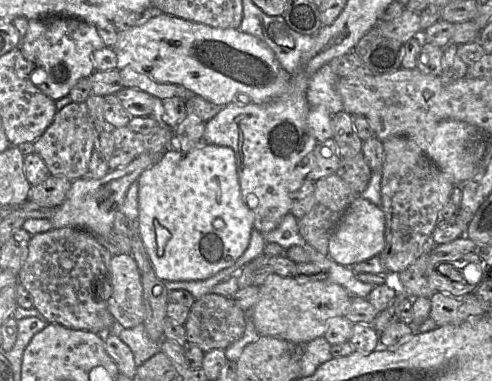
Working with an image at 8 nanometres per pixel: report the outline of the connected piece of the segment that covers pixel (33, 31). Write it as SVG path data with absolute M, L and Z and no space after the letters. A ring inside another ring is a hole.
M67 16L29 19L27 32L19 44L24 58L43 69L31 74L32 83L54 101L68 96L79 79L89 78L95 71L93 52L104 46L95 25Z

